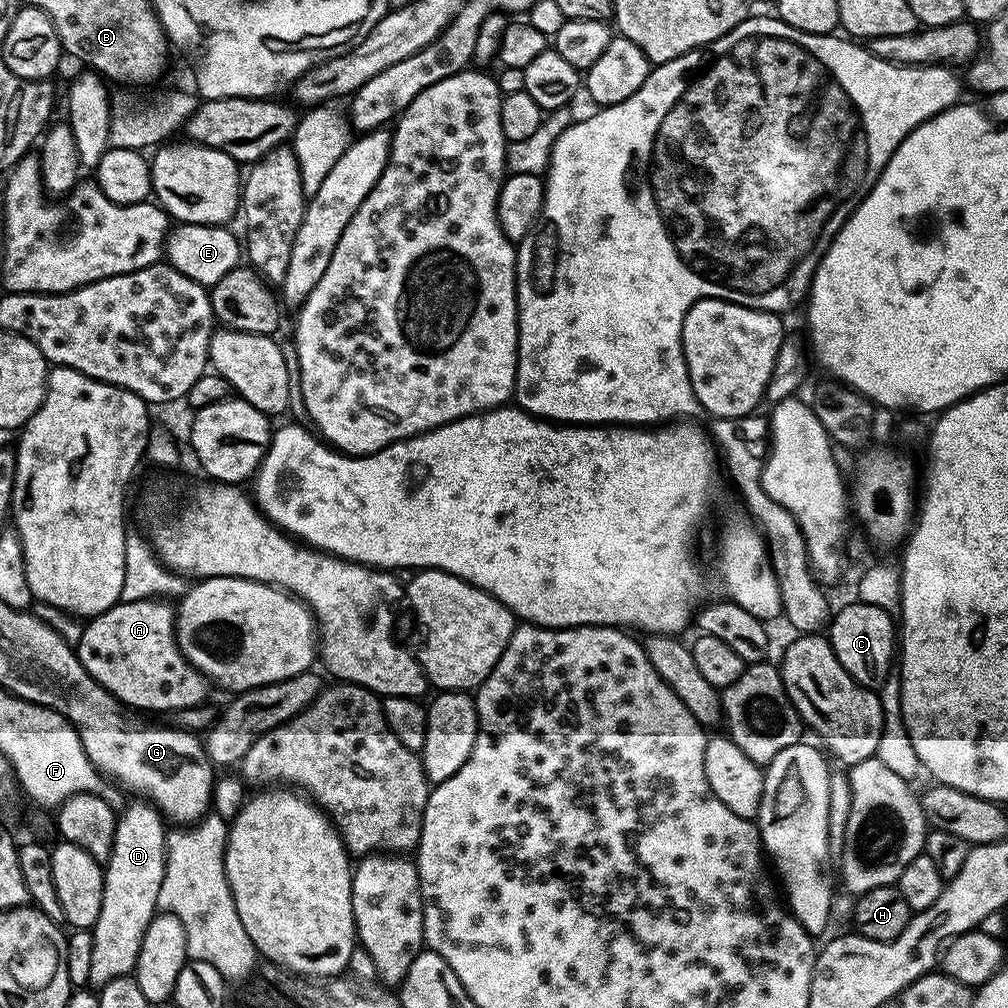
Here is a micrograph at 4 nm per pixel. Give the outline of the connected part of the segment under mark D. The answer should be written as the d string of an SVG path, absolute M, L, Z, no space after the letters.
M136 803L140 804L132 804L119 813L112 852L104 868L102 910L95 928L91 929L93 954L88 984L92 986L103 986L114 978L135 973L142 938L158 912L156 899L164 877L166 855L165 821L151 804Z

